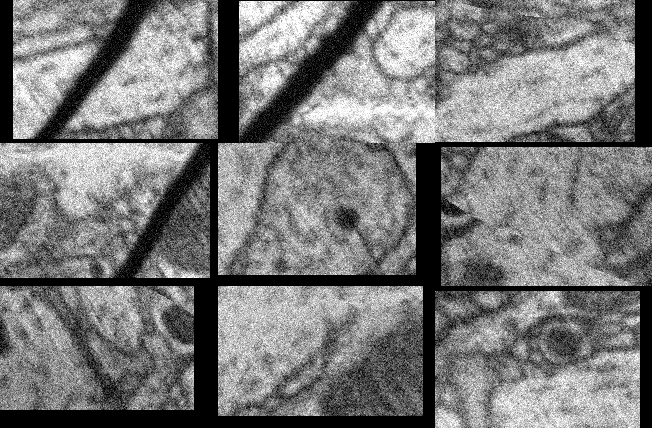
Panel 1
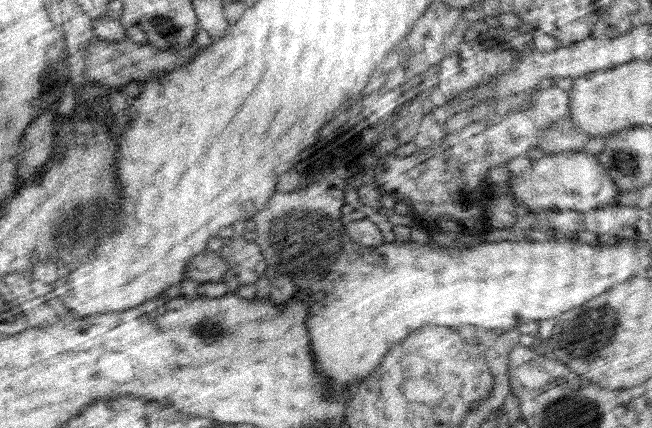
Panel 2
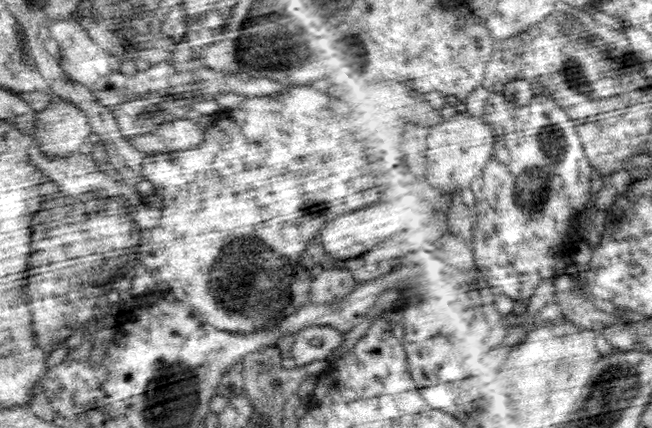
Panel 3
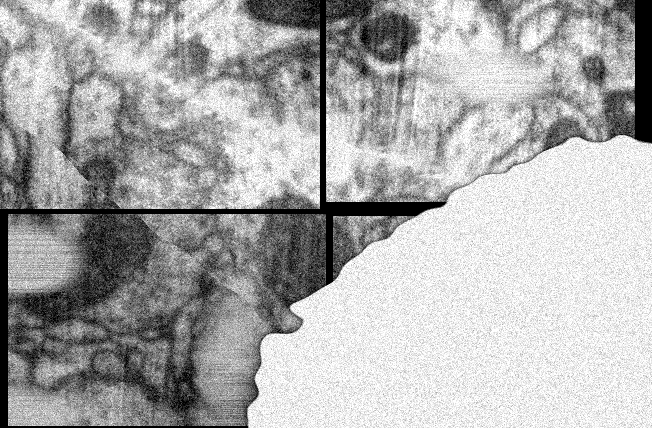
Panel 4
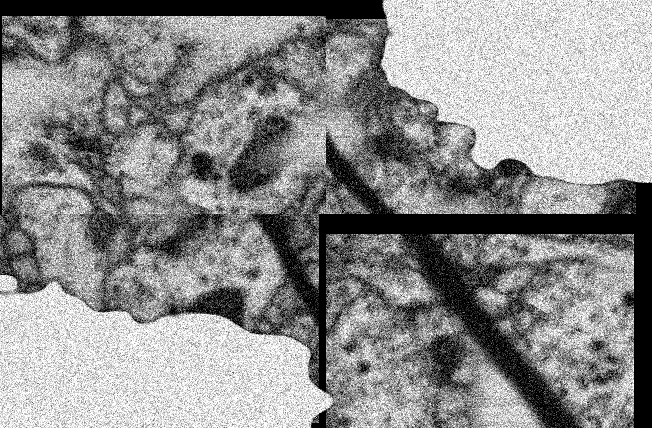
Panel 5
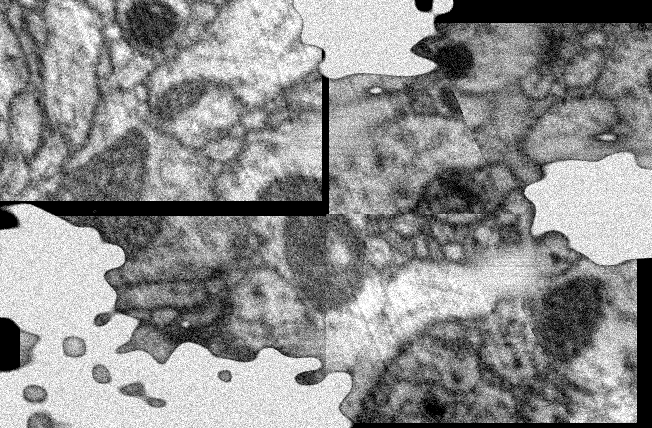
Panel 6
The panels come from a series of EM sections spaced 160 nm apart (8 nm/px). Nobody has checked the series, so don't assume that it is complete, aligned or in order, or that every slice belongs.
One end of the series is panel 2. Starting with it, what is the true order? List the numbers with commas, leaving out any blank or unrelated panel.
2, 1, 6, 4, 3, 5

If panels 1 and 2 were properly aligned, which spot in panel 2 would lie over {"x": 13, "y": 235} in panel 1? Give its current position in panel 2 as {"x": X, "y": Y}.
{"x": 116, "y": 234}

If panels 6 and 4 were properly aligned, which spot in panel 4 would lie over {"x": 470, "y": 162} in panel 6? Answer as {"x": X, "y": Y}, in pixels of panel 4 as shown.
{"x": 396, "y": 126}

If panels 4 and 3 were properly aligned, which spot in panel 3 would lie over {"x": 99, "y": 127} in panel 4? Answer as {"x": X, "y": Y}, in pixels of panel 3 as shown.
{"x": 56, "y": 169}

